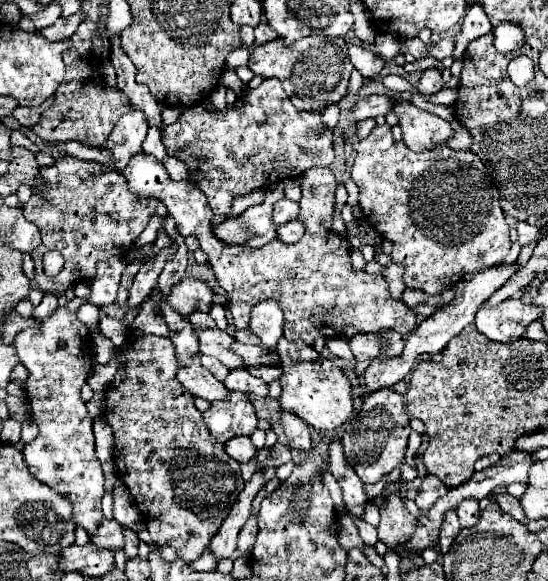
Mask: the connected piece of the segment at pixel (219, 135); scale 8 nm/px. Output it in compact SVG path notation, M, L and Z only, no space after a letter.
M263 79L263 83L261 83L257 89L249 89L249 93L243 95L243 97L239 97L239 99L235 101L235 105L233 105L231 109L227 109L227 111L213 111L213 113L211 113L211 111L205 109L205 103L197 103L197 105L191 105L191 107L179 107L179 119L177 119L173 125L167 125L167 127L163 129L163 145L165 145L169 157L179 157L179 159L187 165L187 171L189 171L187 181L193 183L199 191L205 193L209 205L211 205L211 209L213 209L213 213L215 213L215 215L225 215L225 217L231 213L233 199L243 197L243 195L247 195L247 193L253 193L253 191L257 191L257 189L269 187L269 185L273 185L273 183L277 183L277 181L299 177L303 171L307 171L307 169L311 169L311 167L329 167L329 165L333 163L333 159L335 159L335 155L333 155L333 129L325 127L325 123L321 121L321 113L319 113L319 111L299 111L299 109L295 109L295 105L291 103L289 95L283 91L279 79Z

